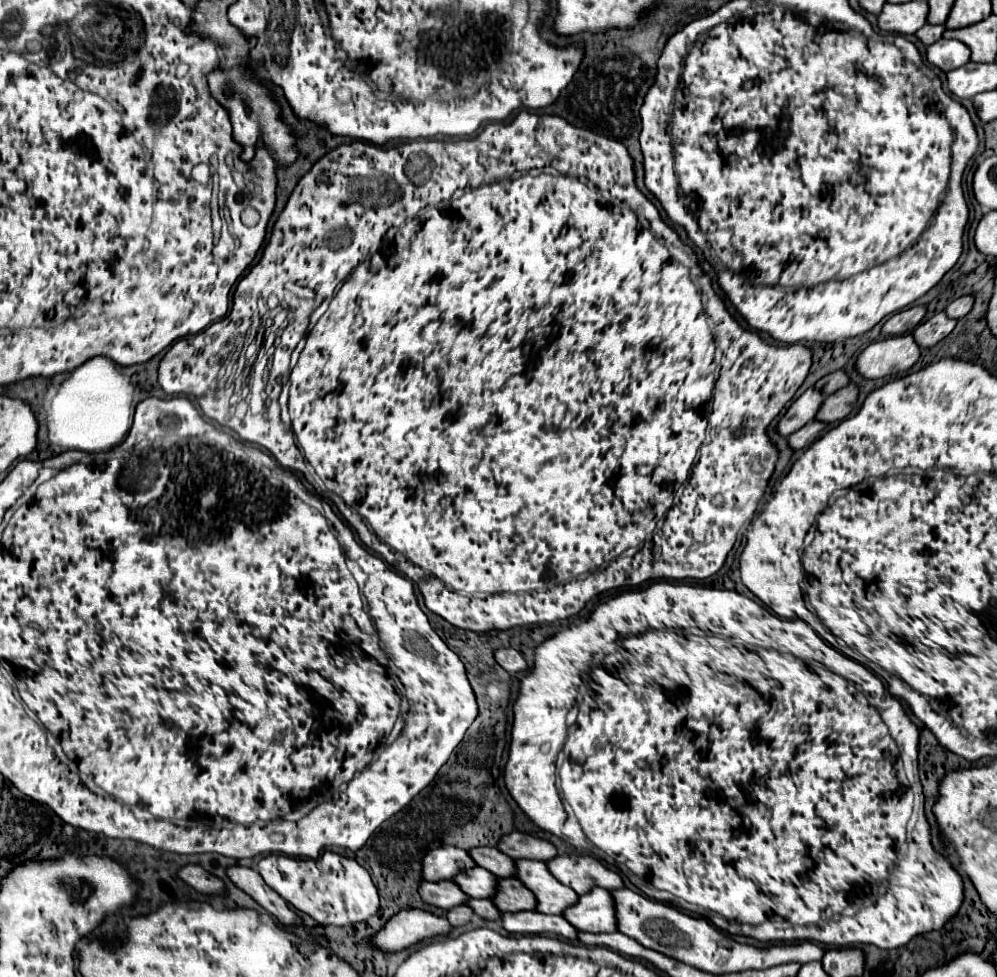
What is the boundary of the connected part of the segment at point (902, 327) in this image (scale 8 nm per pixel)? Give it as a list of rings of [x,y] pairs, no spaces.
[[[909,307],[905,311],[895,313],[885,325],[883,325],[883,333],[885,335],[903,335],[903,333],[911,333],[927,315],[927,307]]]

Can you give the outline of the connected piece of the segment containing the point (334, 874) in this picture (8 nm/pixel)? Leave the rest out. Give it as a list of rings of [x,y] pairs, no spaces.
[[[325,851],[317,859],[265,855],[257,865],[261,877],[295,909],[311,915],[321,925],[355,925],[379,911],[379,893],[371,875],[353,859]]]

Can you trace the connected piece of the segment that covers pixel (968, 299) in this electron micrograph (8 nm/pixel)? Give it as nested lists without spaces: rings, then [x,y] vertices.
[[[963,295],[959,299],[955,299],[949,307],[947,307],[947,315],[951,319],[961,319],[965,317],[965,313],[969,313],[969,309],[973,309],[973,295]]]

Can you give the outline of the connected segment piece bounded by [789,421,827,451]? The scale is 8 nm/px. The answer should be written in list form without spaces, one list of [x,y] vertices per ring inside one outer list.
[[[811,421],[809,425],[801,427],[799,431],[795,431],[791,437],[789,437],[789,445],[797,451],[813,445],[813,441],[819,439],[819,435],[827,429],[827,425],[823,421]]]

